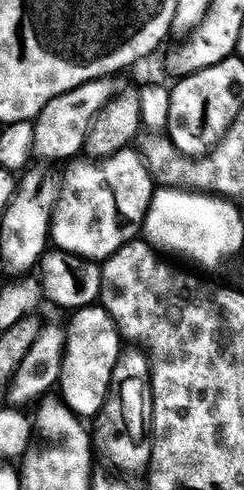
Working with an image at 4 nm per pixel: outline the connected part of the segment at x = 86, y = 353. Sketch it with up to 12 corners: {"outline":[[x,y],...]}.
{"outline":[[102,305],[69,323],[58,386],[98,413],[125,343]]}

